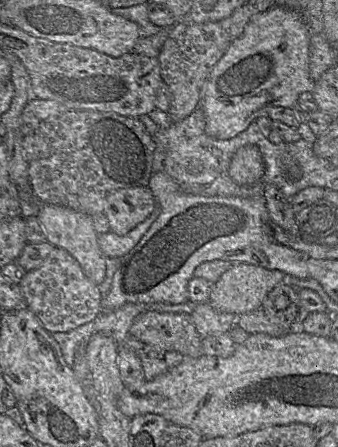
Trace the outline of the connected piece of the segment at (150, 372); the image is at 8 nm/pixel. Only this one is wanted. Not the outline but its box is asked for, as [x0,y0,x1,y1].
[123,336,184,381]

